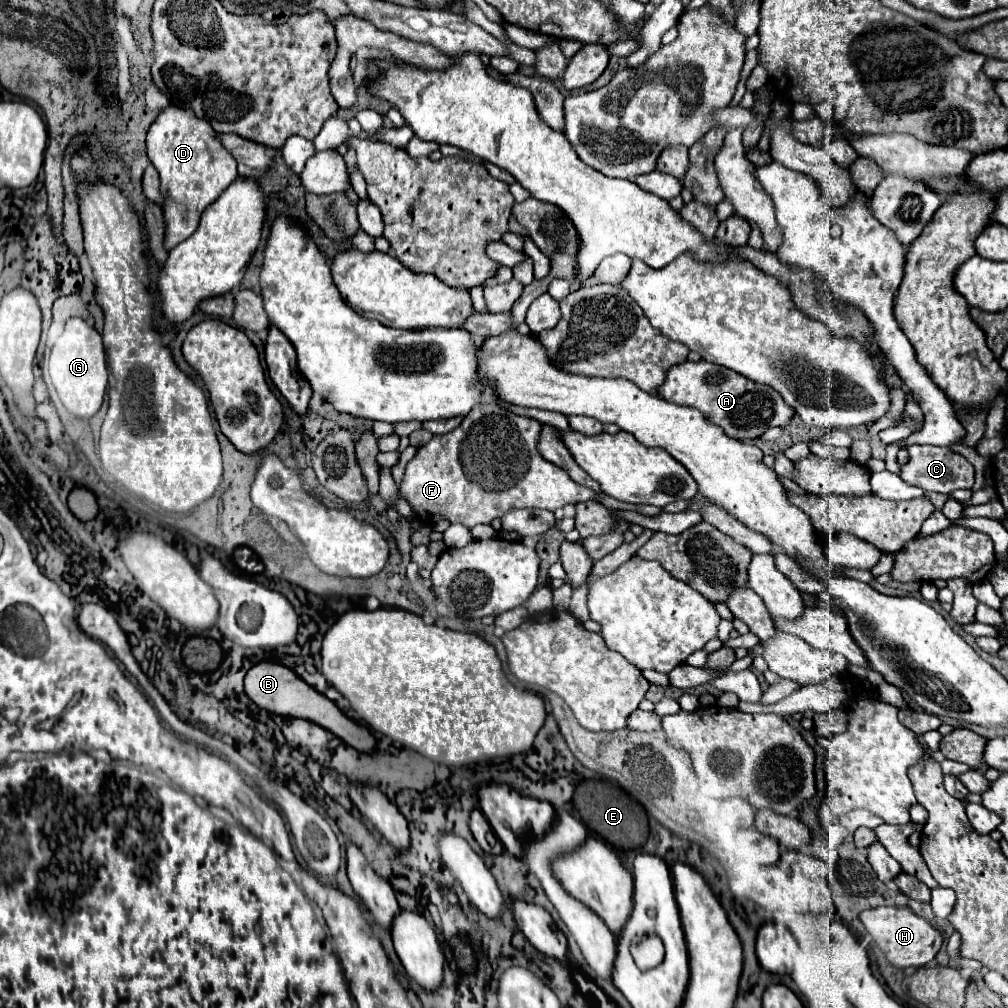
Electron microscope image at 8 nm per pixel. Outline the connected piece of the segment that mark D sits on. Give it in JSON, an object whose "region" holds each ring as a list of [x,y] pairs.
{"region":[[[168,104],[160,110],[158,118],[148,130],[146,148],[150,162],[160,174],[160,190],[166,196],[164,220],[166,220],[166,248],[174,248],[186,240],[200,222],[200,214],[210,206],[238,176],[236,160],[220,144],[218,134],[206,120],[194,116],[184,108]]]}

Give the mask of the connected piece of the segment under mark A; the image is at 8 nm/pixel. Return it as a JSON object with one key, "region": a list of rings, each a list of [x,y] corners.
{"region":[[[706,360],[672,366],[666,374],[664,384],[658,388],[658,394],[668,402],[700,410],[706,420],[720,426],[724,434],[734,440],[758,438],[772,426],[786,426],[794,414],[792,408],[788,408],[784,400],[780,400],[780,394],[772,392],[772,388],[766,388],[764,384],[752,384],[752,380],[744,380],[730,368],[710,364]]]}

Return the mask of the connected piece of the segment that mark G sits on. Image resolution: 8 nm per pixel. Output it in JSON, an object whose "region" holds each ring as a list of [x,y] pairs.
{"region":[[[70,318],[66,322],[64,334],[52,346],[50,378],[52,384],[56,386],[62,404],[72,414],[80,418],[88,418],[98,412],[108,384],[108,370],[106,370],[106,354],[104,354],[102,338],[94,326],[86,324],[82,318]]]}

